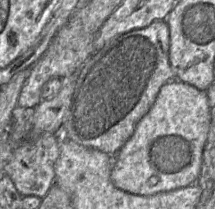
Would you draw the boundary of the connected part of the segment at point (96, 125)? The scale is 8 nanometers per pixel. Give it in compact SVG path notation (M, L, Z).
M156 20L149 26L119 35L95 51L78 71L71 103L62 124L62 137L111 156L133 134L137 123L154 104L160 88L175 80L169 61L170 31L166 20Z

